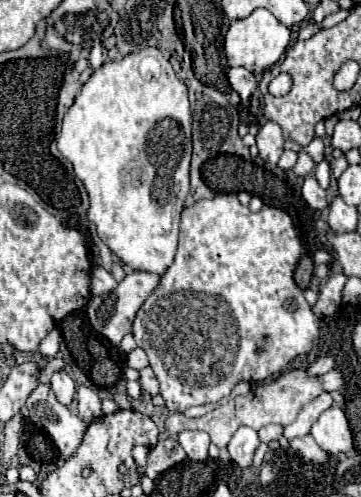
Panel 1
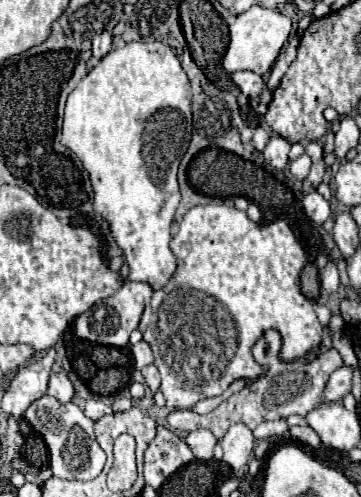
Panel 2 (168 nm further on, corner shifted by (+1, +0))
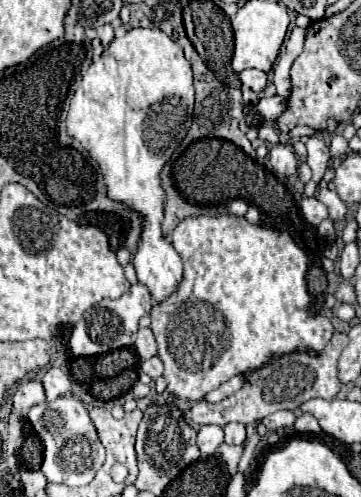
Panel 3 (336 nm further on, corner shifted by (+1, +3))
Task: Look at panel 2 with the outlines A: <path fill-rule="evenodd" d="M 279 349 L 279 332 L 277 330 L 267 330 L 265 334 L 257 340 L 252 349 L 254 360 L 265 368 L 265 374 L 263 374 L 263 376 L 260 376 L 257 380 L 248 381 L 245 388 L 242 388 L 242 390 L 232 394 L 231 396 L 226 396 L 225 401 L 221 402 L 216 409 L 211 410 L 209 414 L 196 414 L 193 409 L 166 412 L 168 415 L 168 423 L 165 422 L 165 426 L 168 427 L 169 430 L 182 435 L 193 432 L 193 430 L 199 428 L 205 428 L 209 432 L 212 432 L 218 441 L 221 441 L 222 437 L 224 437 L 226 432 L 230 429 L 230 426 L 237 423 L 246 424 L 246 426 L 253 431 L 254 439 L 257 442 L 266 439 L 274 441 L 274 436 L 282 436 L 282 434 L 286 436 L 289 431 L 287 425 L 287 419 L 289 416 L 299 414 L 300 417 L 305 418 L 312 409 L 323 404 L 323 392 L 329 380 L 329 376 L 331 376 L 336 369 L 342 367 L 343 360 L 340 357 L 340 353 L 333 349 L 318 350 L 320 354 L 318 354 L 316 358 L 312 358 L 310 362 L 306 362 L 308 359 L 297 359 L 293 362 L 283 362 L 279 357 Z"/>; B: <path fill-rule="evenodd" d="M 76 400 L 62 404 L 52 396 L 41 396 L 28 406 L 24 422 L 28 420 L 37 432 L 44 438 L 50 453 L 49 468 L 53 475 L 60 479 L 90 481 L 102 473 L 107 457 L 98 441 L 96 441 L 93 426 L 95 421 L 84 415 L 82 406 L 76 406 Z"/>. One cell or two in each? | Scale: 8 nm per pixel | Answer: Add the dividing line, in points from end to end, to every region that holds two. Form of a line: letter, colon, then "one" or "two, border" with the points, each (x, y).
A: two, border (286, 419), (262, 421), (253, 431)
B: one

